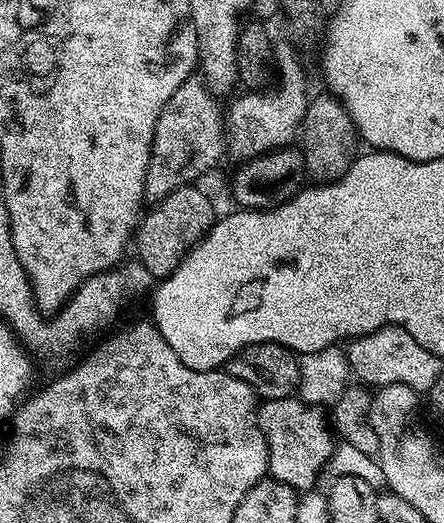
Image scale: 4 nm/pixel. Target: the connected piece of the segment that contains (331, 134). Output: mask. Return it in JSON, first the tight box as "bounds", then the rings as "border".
{"bounds":[301,91,361,183],"border":[[[323,91],[320,97],[312,96],[308,100],[301,126],[301,141],[302,137],[303,168],[306,176],[311,176],[311,179],[319,183],[341,179],[341,175],[349,171],[361,149],[361,138],[355,132],[355,124],[349,111],[338,97],[327,91]]]}

